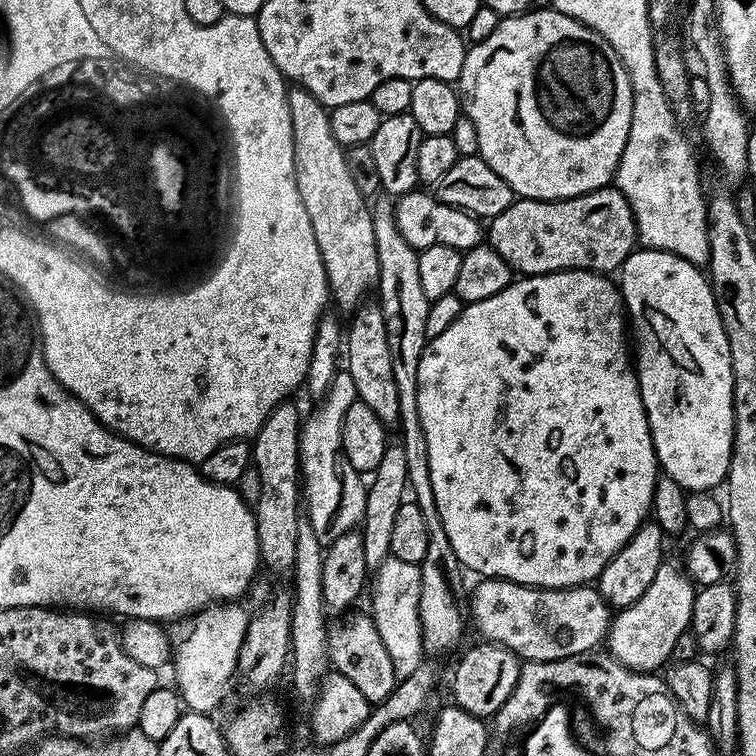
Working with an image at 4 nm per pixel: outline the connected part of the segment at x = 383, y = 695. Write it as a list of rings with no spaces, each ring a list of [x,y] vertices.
[[[364,614],[364,616],[352,616],[349,615],[347,618],[349,620],[344,620],[341,624],[333,623],[328,630],[328,658],[331,664],[331,667],[335,669],[335,671],[340,672],[346,678],[350,678],[350,682],[354,682],[354,686],[358,686],[358,690],[362,690],[362,694],[366,694],[366,698],[368,699],[369,705],[375,706],[383,702],[393,691],[396,689],[396,685],[398,683],[398,677],[396,675],[396,671],[394,670],[394,662],[390,662],[390,654],[386,654],[386,646],[382,646],[382,638],[378,635],[378,630],[374,626],[374,622],[372,621],[371,615]]]

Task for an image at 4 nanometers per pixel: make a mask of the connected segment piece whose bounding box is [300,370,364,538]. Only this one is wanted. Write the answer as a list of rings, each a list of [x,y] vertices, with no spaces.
[[[346,370],[337,371],[331,388],[319,401],[320,409],[312,417],[303,421],[300,429],[300,475],[302,477],[302,504],[306,509],[306,519],[310,526],[321,536],[327,537],[331,530],[332,523],[348,523],[348,526],[356,526],[363,521],[364,505],[348,504],[340,508],[344,500],[344,484],[340,481],[340,464],[342,468],[342,418],[346,418],[346,410],[356,399],[356,387],[354,378]]]

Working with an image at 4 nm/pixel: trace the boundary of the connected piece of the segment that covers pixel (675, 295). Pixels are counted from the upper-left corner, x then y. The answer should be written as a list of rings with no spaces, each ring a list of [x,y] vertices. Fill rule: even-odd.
[[[641,247],[634,250],[624,260],[624,265],[618,269],[618,287],[624,297],[624,306],[630,328],[636,331],[634,336],[634,367],[636,381],[642,394],[642,406],[646,410],[646,418],[650,426],[650,434],[656,451],[656,463],[662,469],[663,475],[669,476],[689,493],[712,492],[716,487],[723,485],[728,478],[728,467],[732,457],[732,443],[734,442],[734,406],[732,405],[732,363],[730,362],[730,346],[728,345],[728,331],[720,317],[716,299],[712,293],[709,277],[697,265],[686,262],[681,256],[675,256],[662,250]]]

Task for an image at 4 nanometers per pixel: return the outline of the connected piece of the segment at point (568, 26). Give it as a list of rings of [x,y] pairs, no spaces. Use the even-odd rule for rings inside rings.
[[[551,6],[523,12],[521,16],[505,16],[498,26],[494,26],[494,34],[490,34],[490,38],[482,38],[482,42],[472,44],[465,51],[458,91],[463,115],[468,116],[470,122],[474,122],[478,133],[479,157],[499,178],[509,184],[517,197],[525,200],[565,200],[599,188],[607,188],[613,183],[622,150],[626,150],[626,138],[630,134],[632,87],[624,63],[620,61],[610,42],[593,28],[587,28],[582,22],[556,11]]]

